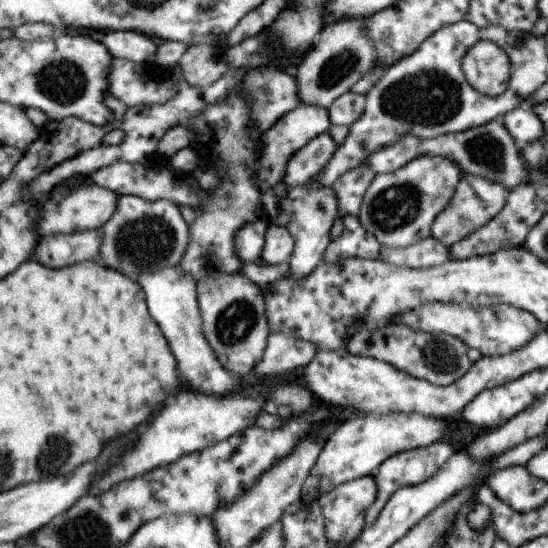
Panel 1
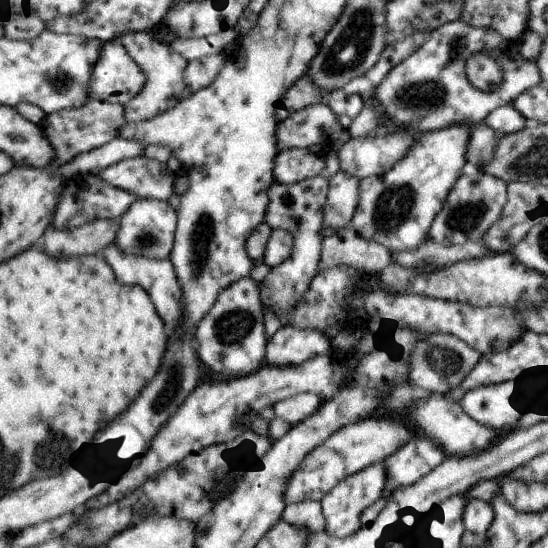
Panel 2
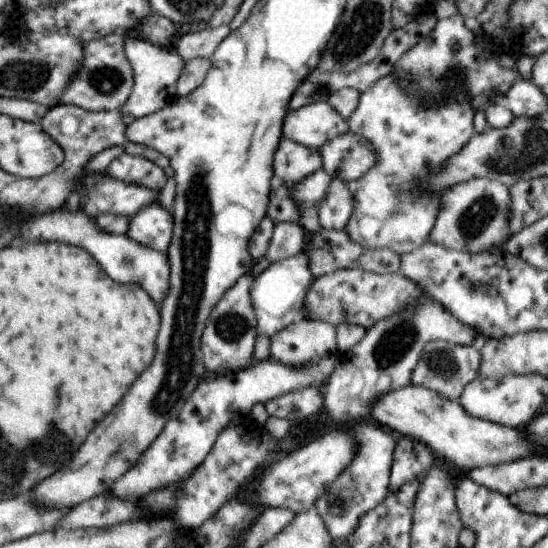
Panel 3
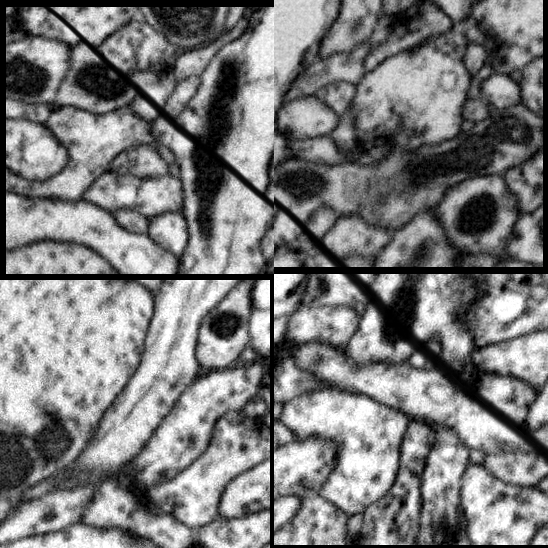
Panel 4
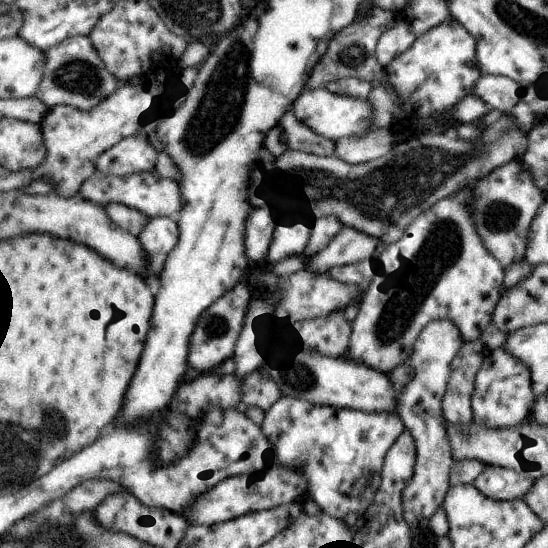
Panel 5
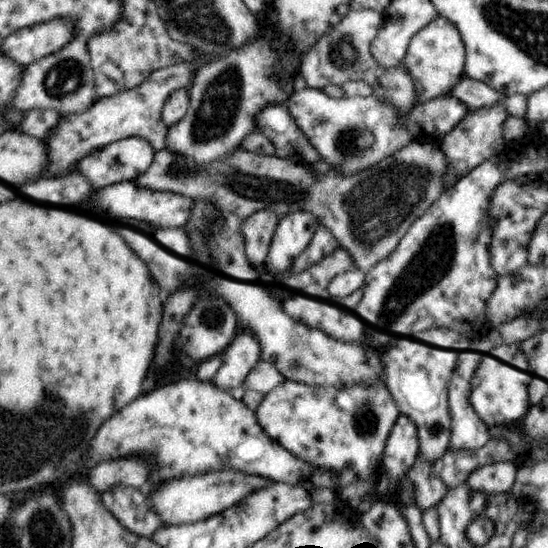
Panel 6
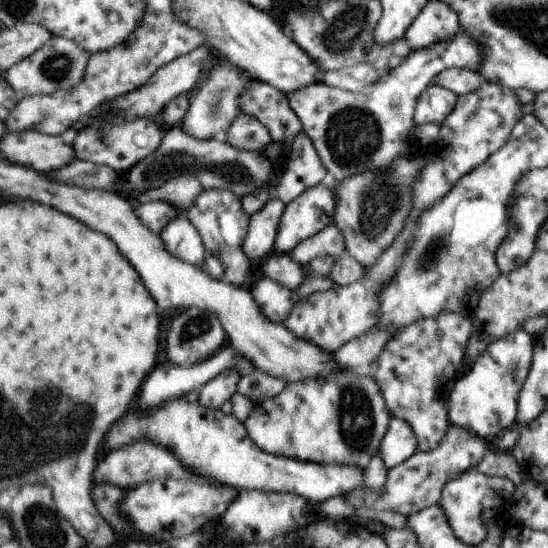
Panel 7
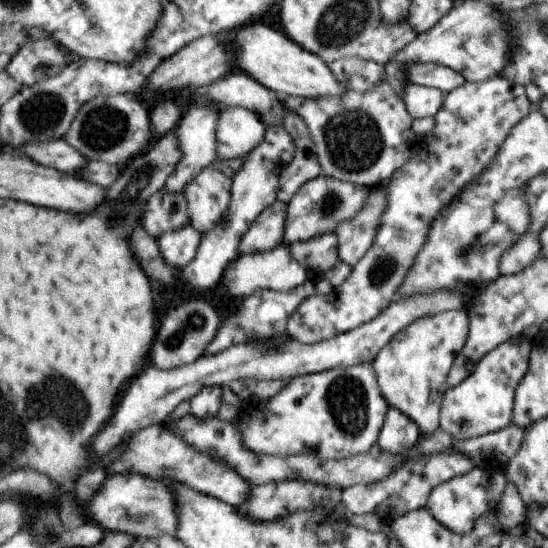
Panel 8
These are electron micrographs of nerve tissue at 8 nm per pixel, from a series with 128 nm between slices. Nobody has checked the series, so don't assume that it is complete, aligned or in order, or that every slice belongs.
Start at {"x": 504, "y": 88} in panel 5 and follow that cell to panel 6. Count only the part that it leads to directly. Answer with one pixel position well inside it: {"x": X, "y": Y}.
{"x": 476, "y": 95}

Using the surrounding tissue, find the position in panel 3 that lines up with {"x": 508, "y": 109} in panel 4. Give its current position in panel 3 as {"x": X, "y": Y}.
{"x": 519, "y": 110}

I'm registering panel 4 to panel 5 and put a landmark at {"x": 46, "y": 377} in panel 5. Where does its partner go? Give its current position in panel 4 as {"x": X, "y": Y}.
{"x": 45, "y": 378}

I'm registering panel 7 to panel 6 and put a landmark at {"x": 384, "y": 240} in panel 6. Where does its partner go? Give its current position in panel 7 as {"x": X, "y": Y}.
{"x": 388, "y": 230}

